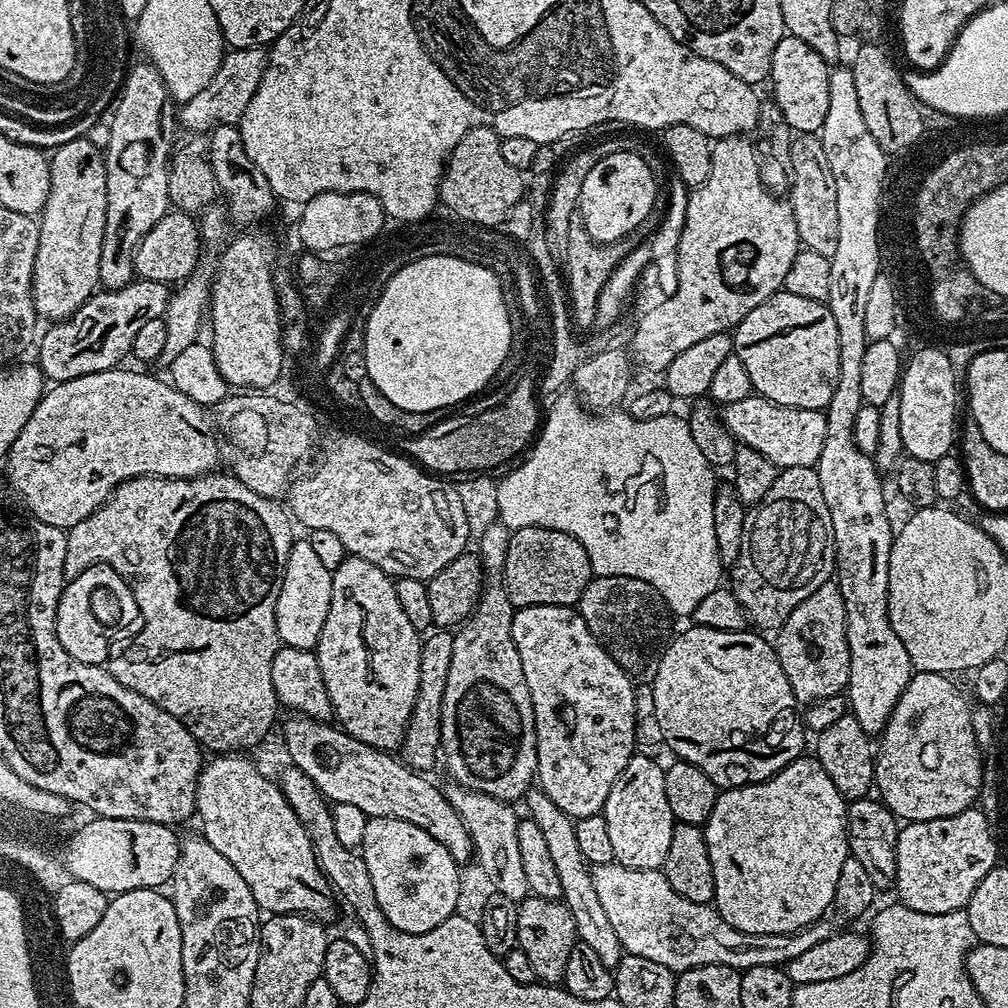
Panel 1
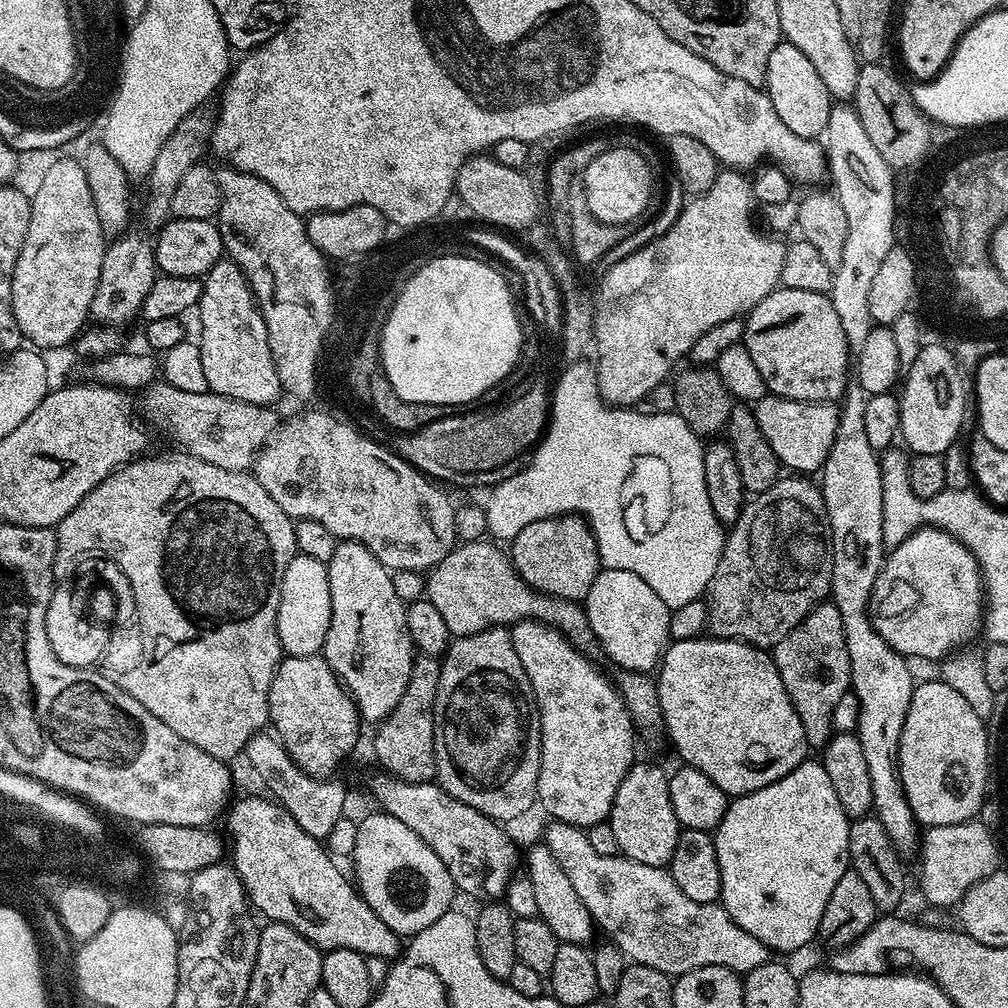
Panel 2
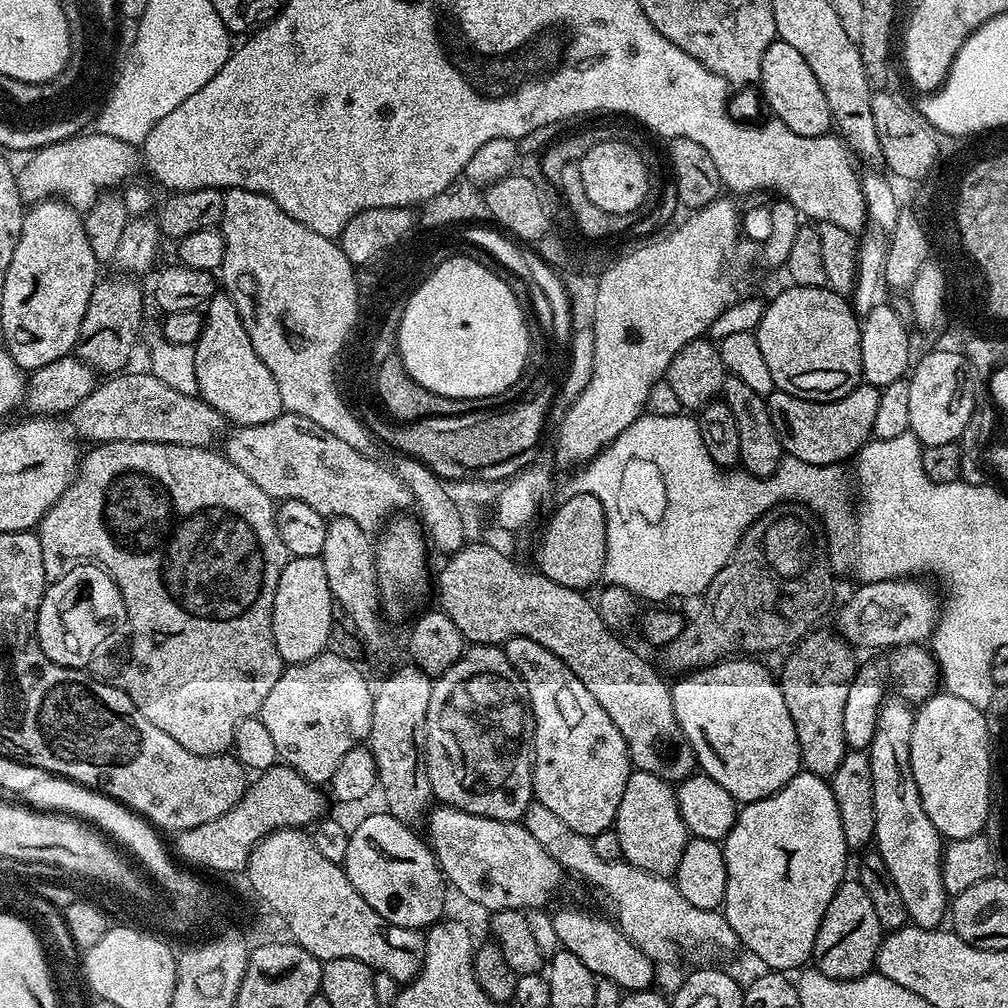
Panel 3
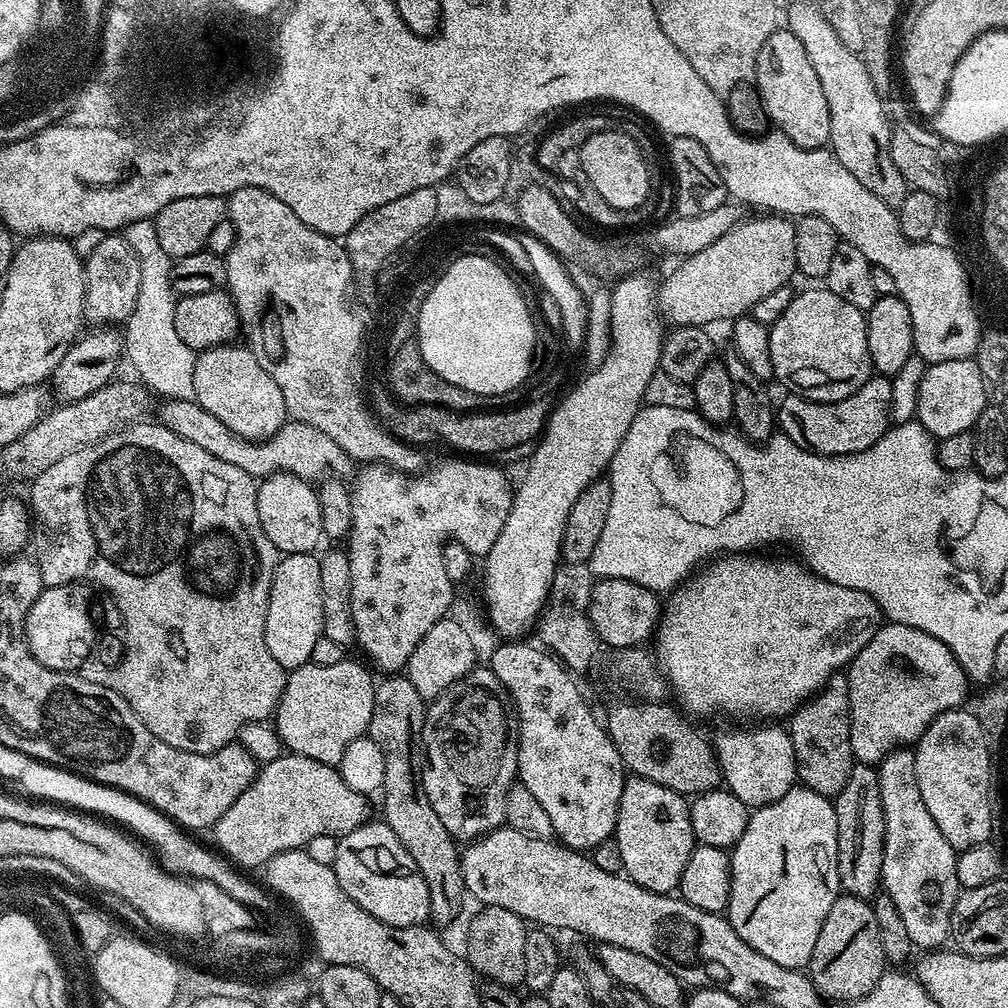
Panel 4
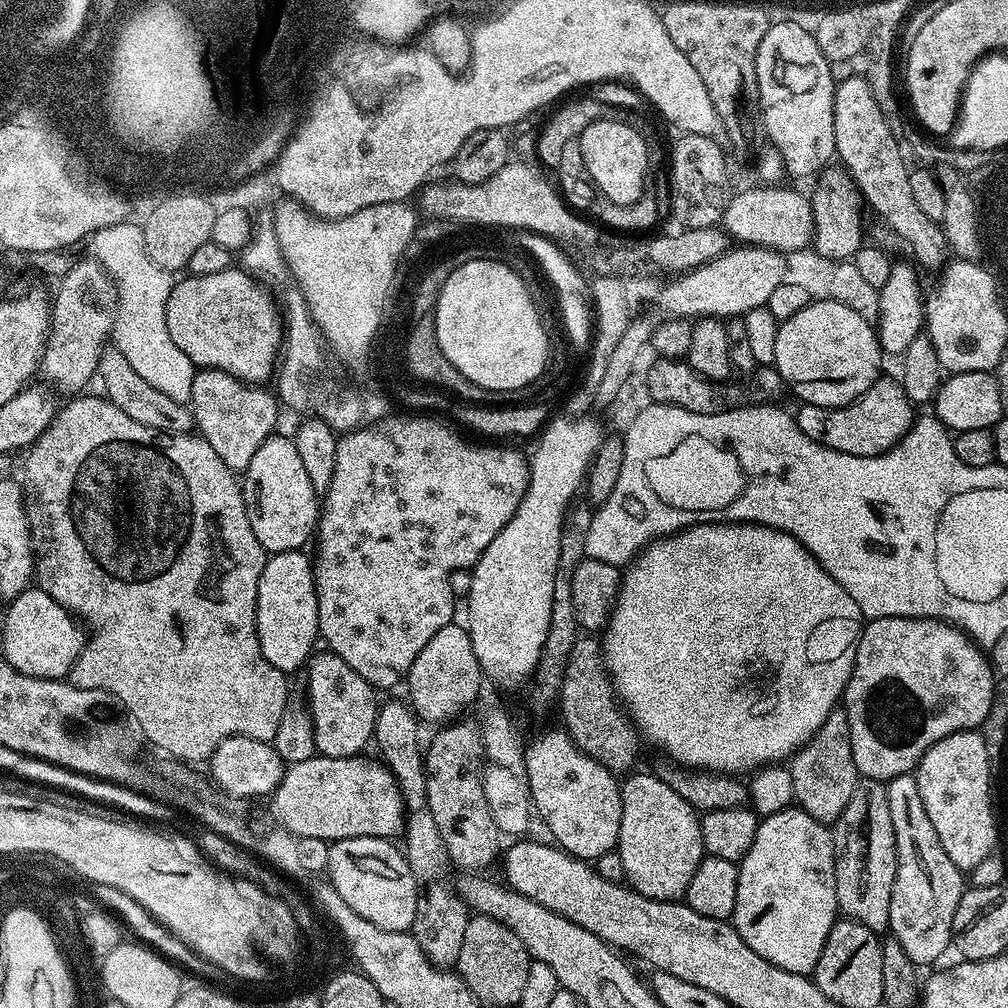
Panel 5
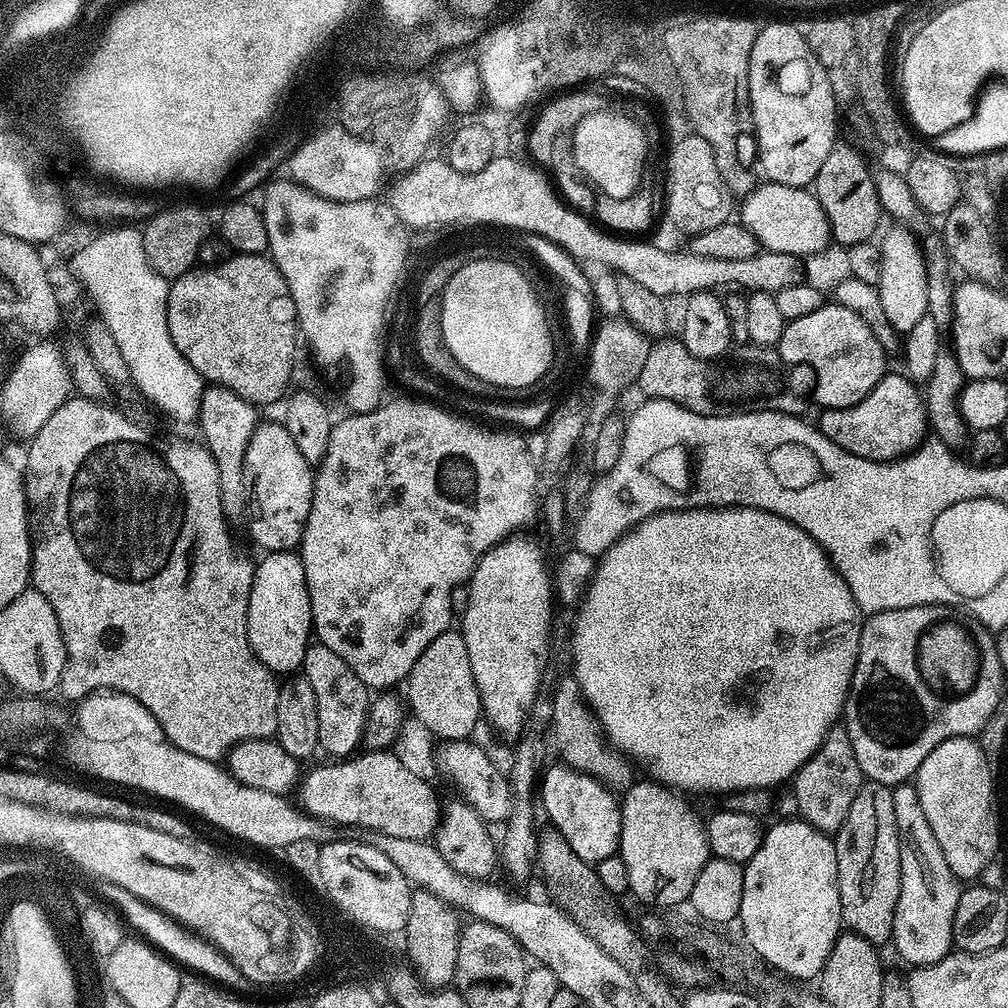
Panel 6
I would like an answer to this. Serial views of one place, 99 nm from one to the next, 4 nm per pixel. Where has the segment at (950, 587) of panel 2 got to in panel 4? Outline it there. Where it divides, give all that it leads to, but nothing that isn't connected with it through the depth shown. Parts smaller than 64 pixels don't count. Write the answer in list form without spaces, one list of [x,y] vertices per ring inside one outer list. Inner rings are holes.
[[[724,554],[713,559],[699,574],[679,585],[665,599],[660,613],[660,623],[654,637],[654,655],[661,672],[668,680],[671,695],[676,695],[675,703],[679,705],[689,717],[712,716],[715,712],[725,712],[728,716],[764,716],[760,718],[780,718],[776,716],[791,717],[792,713],[806,700],[812,699],[824,684],[837,675],[841,670],[847,669],[852,659],[874,638],[876,631],[882,623],[882,613],[878,602],[870,598],[870,594],[862,594],[862,590],[838,588],[828,580],[823,580],[815,572],[809,570],[803,563],[795,564],[792,560],[767,560],[764,554]]]

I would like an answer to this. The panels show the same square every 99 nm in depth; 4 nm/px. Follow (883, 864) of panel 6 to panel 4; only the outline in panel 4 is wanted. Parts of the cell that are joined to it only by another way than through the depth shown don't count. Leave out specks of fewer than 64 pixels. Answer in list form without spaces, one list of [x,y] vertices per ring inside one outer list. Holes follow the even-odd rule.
[[[853,763],[846,786],[834,798],[838,818],[838,874],[847,895],[871,901],[881,891],[884,857],[884,811],[880,793],[880,774],[873,765]]]

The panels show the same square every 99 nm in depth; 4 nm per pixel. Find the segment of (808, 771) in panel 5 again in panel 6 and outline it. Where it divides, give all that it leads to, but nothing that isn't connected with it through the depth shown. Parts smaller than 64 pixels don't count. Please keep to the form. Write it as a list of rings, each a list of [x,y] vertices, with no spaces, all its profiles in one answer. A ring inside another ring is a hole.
[[[833,730],[818,746],[818,750],[799,770],[796,771],[790,787],[796,795],[796,808],[799,819],[805,820],[820,832],[835,834],[839,832],[850,805],[858,798],[858,790],[866,783],[866,777],[854,758],[854,746],[847,732]]]

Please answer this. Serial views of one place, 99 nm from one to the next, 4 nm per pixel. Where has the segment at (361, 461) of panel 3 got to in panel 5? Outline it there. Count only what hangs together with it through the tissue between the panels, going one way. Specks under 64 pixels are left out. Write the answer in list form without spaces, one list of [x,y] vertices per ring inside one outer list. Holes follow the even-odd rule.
[[[115,346],[105,347],[101,352],[98,380],[104,383],[106,399],[114,406],[118,406],[118,410],[123,410],[129,418],[134,418],[134,422],[142,422],[142,426],[153,428],[156,432],[193,431],[191,407],[183,400],[175,400],[167,394],[162,394],[162,390],[154,390],[154,386],[150,386],[150,382],[146,382],[146,378],[141,378],[138,370],[134,370],[134,366],[126,362],[126,354],[122,354],[122,350]]]

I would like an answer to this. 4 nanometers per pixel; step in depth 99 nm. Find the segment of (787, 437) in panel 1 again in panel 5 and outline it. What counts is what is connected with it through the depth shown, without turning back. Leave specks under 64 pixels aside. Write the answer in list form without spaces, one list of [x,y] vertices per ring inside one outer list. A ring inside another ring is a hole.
[[[896,378],[876,380],[874,386],[870,386],[870,390],[866,390],[866,394],[862,394],[844,408],[823,408],[806,403],[801,403],[799,407],[800,409],[795,409],[794,412],[796,424],[802,430],[802,434],[806,434],[806,438],[810,438],[827,448],[855,456],[877,456],[883,452],[889,452],[912,429],[914,423],[914,415],[912,416],[914,406],[906,398],[904,388]]]

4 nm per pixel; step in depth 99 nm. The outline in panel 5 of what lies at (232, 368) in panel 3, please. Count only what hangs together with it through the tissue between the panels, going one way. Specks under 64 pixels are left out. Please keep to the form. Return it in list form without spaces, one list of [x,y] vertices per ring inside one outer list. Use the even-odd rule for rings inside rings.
[[[213,368],[199,369],[192,383],[190,407],[195,427],[199,435],[214,446],[214,454],[218,454],[218,458],[222,458],[222,462],[226,462],[234,473],[242,474],[248,469],[250,458],[254,458],[258,446],[262,446],[262,442],[277,431],[276,419],[282,408],[277,397],[266,389]]]

